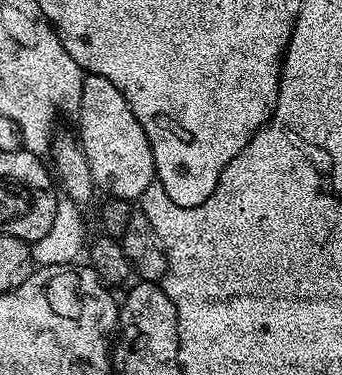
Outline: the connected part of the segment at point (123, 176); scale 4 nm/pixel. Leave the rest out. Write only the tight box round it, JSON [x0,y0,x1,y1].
[75,74,155,199]

